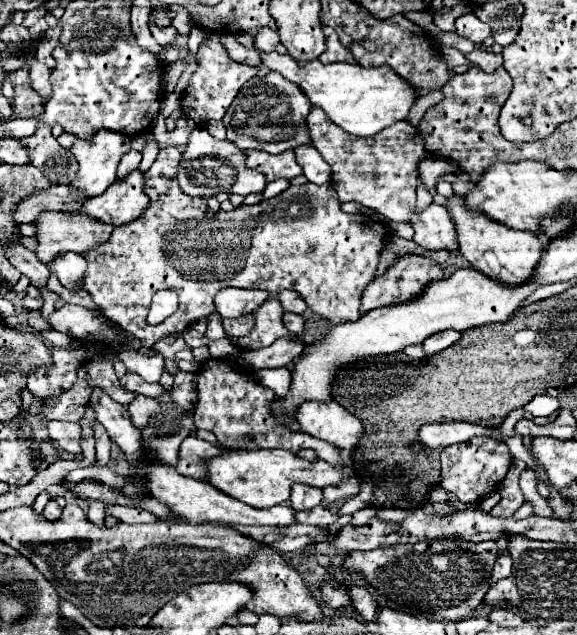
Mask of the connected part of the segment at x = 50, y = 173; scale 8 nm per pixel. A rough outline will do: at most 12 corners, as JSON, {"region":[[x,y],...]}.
{"region":[[50,132],[20,140],[52,184],[70,184],[78,164]]}

